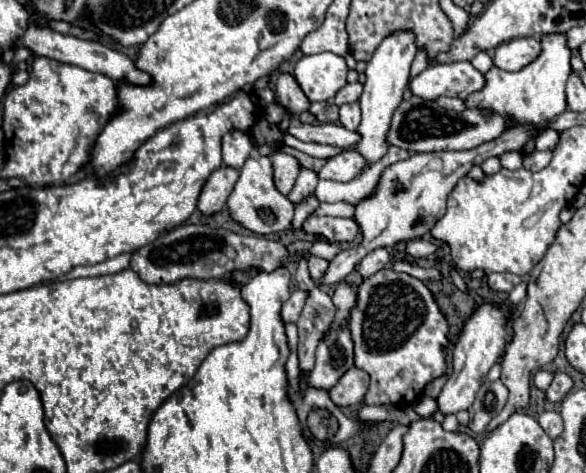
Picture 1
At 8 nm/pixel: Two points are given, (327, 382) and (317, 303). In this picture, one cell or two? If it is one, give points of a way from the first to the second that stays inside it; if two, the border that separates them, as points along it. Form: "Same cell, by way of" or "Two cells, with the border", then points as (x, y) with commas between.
Two cells, with the border (307, 375), (310, 375), (314, 369), (315, 353), (318, 344), (331, 327)

